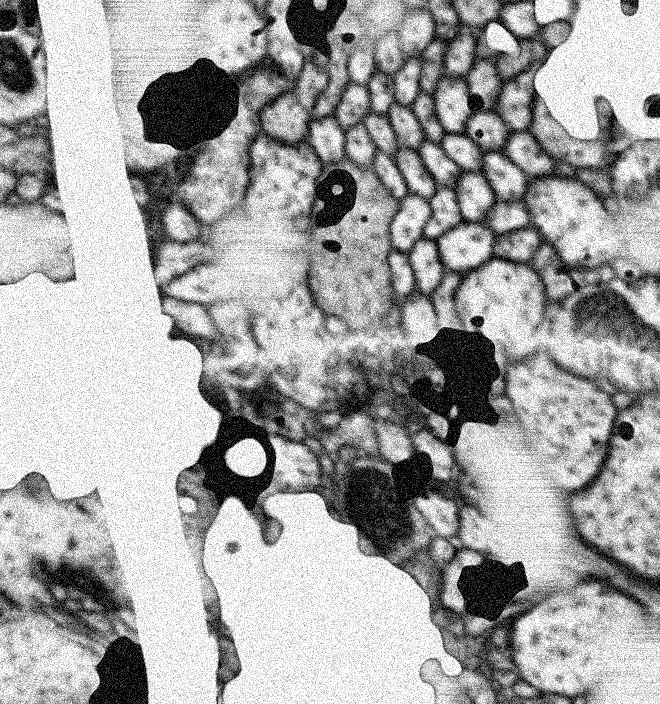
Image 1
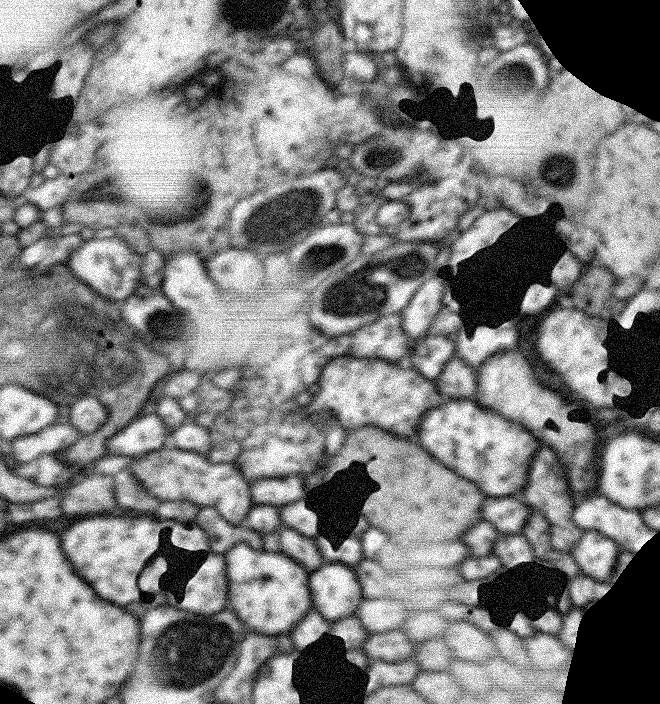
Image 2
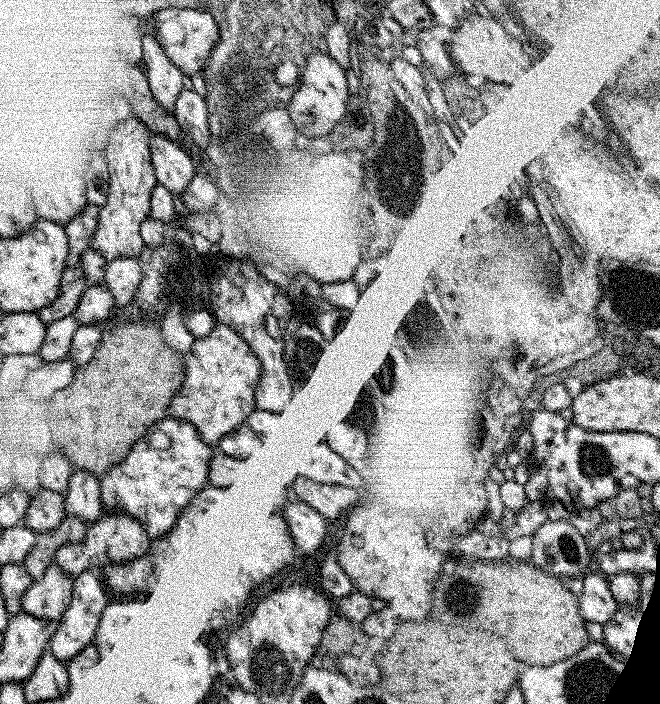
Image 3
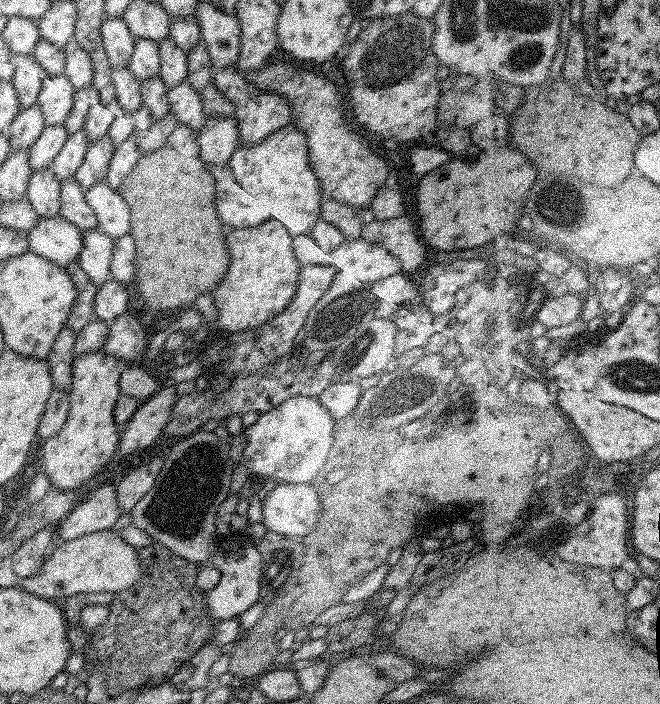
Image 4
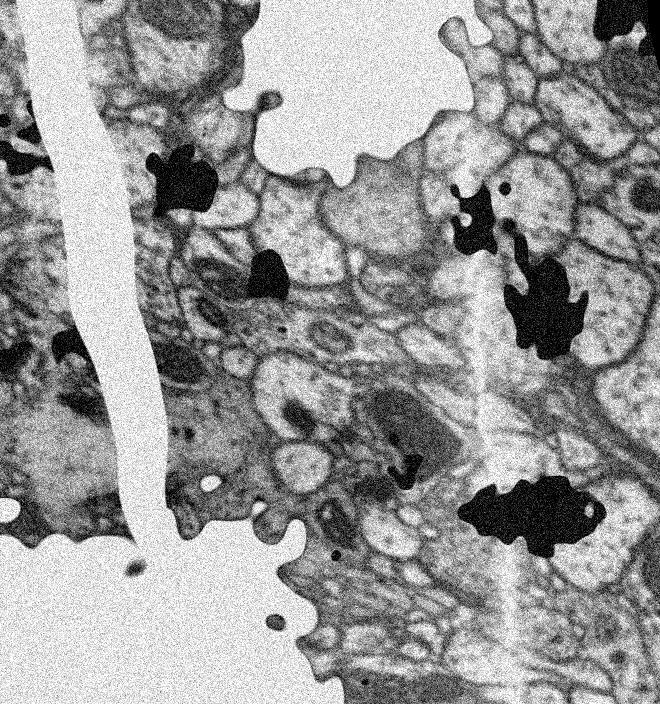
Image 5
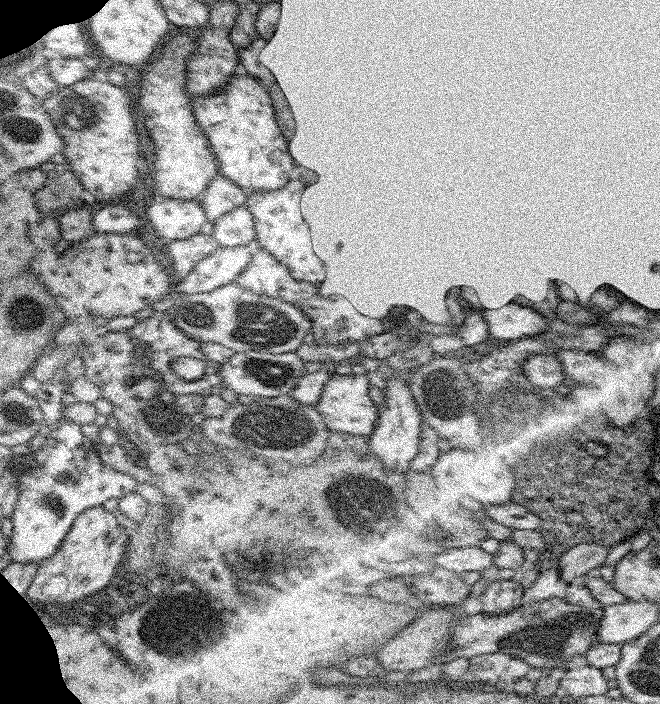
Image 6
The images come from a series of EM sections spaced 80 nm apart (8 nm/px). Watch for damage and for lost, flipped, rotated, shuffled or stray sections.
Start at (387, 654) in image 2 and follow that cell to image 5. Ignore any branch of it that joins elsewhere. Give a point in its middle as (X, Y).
(521, 80)

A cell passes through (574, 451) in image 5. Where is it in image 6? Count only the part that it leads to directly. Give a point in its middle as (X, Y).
(626, 351)

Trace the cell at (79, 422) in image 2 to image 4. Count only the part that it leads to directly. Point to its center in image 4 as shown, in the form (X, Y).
(137, 481)

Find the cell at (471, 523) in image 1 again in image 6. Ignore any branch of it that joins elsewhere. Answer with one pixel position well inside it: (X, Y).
(584, 365)

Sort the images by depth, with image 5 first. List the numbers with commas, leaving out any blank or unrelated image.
5, 4, 1, 3, 6, 2

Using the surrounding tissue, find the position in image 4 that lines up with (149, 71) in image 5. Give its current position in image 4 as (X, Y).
(426, 115)

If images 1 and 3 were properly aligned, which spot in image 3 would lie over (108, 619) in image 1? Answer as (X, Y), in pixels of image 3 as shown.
(526, 211)

